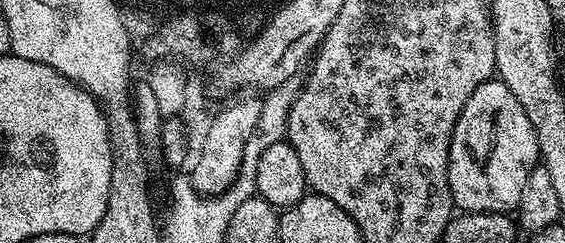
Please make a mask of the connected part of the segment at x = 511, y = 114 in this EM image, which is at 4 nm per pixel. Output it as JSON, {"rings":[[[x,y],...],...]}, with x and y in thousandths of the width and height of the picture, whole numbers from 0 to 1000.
{"rings":[[[885,329],[850,346],[850,362],[842,362],[842,379],[828,395],[828,428],[821,428],[796,564],[793,741],[805,852],[812,868],[841,881],[908,868],[920,823],[920,790],[926,786],[936,712],[954,667],[949,543],[942,527],[942,494],[935,494],[935,461],[920,444],[920,412],[913,412],[913,395],[906,395],[906,379]]]}

